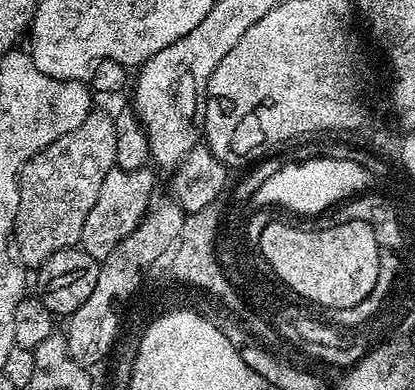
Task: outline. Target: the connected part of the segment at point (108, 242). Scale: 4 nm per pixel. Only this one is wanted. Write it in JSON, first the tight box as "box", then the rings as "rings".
{"box":[78,171,154,261],"rings":[[[108,171],[106,181],[102,181],[102,190],[98,192],[98,198],[94,200],[94,206],[82,225],[82,237],[78,244],[80,250],[90,253],[90,257],[98,261],[110,257],[110,253],[114,253],[114,249],[118,249],[118,245],[130,237],[130,233],[134,233],[134,229],[148,214],[153,202],[152,189],[154,183],[151,178],[128,178],[117,171]]]}

